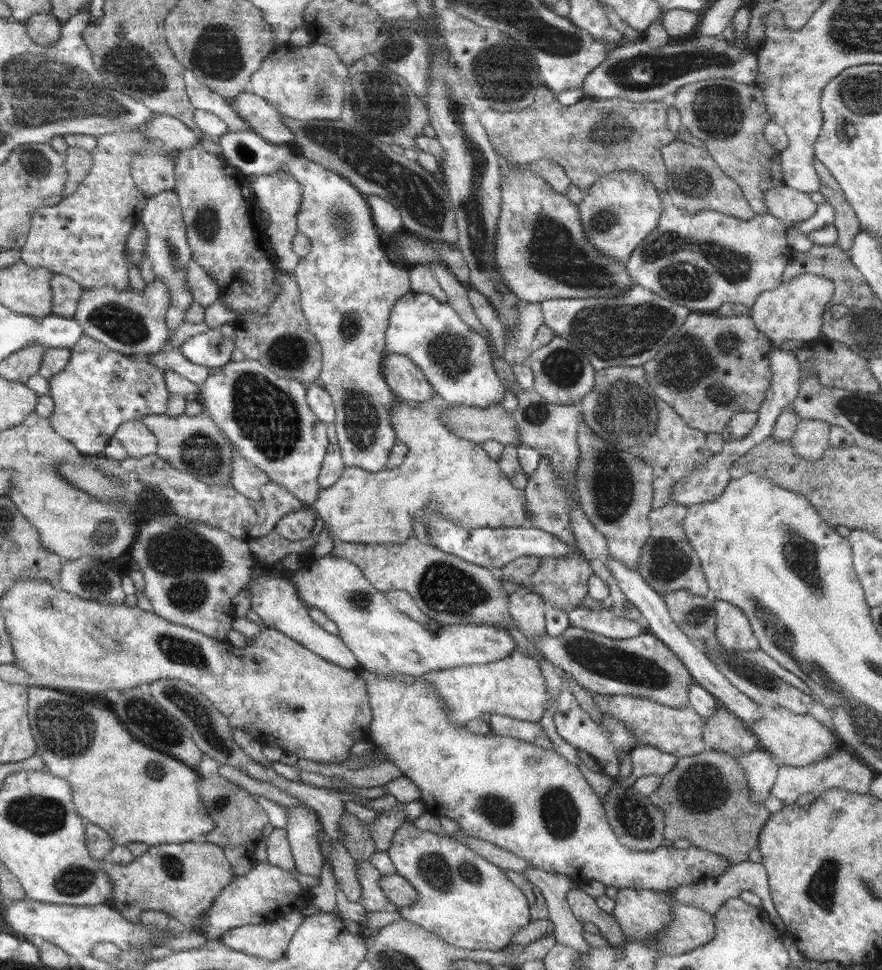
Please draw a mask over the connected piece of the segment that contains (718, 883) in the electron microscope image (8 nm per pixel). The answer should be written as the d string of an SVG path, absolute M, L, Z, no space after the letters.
M742 861L738 864L733 864L730 868L726 868L724 874L714 876L710 879L703 880L701 883L694 885L680 885L674 891L676 892L676 900L686 904L686 906L694 906L704 910L709 918L712 918L722 906L722 903L728 898L738 897L744 890L754 892L760 900L762 900L762 912L768 914L768 918L780 918L780 915L774 914L774 903L772 900L772 892L770 890L768 875L762 863Z

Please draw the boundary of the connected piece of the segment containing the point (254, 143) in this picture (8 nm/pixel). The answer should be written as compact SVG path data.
M250 130L248 132L228 132L224 136L220 136L218 139L220 148L222 148L224 158L232 166L238 168L246 175L252 174L262 175L262 174L276 174L276 172L290 172L294 176L294 180L298 182L300 188L302 188L302 200L299 203L297 214L295 215L295 222L297 226L297 234L302 234L307 237L310 242L311 248L310 253L308 253L304 258L299 259L298 267L293 271L293 276L295 277L296 283L299 286L301 294L301 309L308 320L308 328L310 328L311 334L316 338L316 341L321 347L322 356L322 370L320 371L320 378L324 382L325 389L333 400L333 405L335 408L335 421L333 422L336 427L336 436L338 438L338 446L340 446L340 451L342 451L342 459L344 459L344 466L350 466L354 468L360 468L368 470L371 473L377 473L378 470L382 470L388 462L388 456L390 456L390 450L396 442L396 431L392 427L392 421L390 421L390 412L392 412L392 406L394 406L398 396L391 391L390 386L385 381L382 372L382 360L385 358L385 332L388 328L389 316L391 307L394 307L394 303L407 292L411 291L409 274L398 264L390 261L384 248L382 248L382 242L380 242L380 232L377 226L373 222L373 215L370 211L370 207L366 200L366 196L358 191L350 181L338 175L338 173L326 169L322 165L307 159L302 154L294 153L288 147L284 145L277 145L266 141L260 135L256 134L254 131Z

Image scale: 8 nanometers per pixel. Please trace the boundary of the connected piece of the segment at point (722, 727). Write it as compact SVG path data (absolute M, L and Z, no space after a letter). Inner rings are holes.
M719 703L718 713L705 722L703 739L707 749L718 753L749 754L759 747L754 736L732 712Z

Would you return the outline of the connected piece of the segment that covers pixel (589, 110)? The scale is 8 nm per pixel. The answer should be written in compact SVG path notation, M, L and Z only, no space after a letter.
M541 84L530 106L522 108L522 110L515 110L513 107L511 107L511 109L506 112L488 109L480 114L479 121L482 123L482 125L484 125L484 129L486 129L486 134L492 143L493 149L501 160L510 161L518 165L526 165L528 163L533 163L534 161L539 161L540 159L554 161L564 168L566 175L570 177L570 183L575 184L584 193L587 192L590 186L592 186L594 182L598 180L598 178L606 175L610 177L610 174L614 173L614 171L634 171L634 173L642 175L644 179L648 179L648 181L652 181L652 183L656 185L660 198L662 198L661 193L665 193L667 191L666 183L668 170L666 170L664 159L662 158L662 153L660 150L662 146L670 144L675 139L674 134L672 134L672 131L670 128L668 128L668 101L646 101L639 103L630 102L628 99L596 99L592 98L591 96L584 96L580 102L577 102L572 106L564 106L558 102L558 99L556 99L556 94L553 91L546 87L546 85Z

